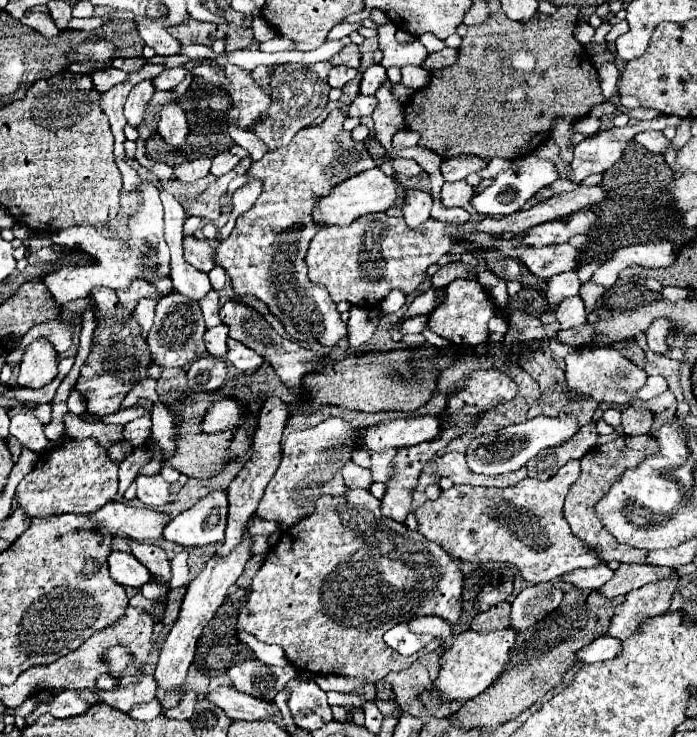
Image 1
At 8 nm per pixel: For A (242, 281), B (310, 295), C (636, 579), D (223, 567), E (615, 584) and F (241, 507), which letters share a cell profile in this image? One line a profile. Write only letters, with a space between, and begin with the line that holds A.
A B
C E
D
F

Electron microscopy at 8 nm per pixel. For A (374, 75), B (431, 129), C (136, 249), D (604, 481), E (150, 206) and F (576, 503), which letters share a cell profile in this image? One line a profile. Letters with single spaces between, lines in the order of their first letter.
A
B
C E
D F

